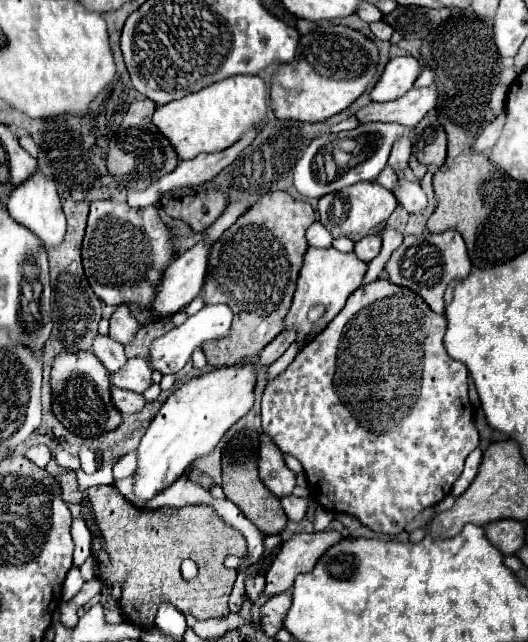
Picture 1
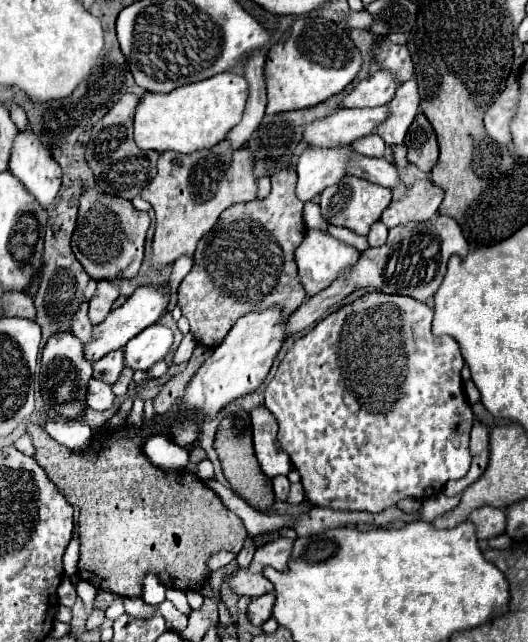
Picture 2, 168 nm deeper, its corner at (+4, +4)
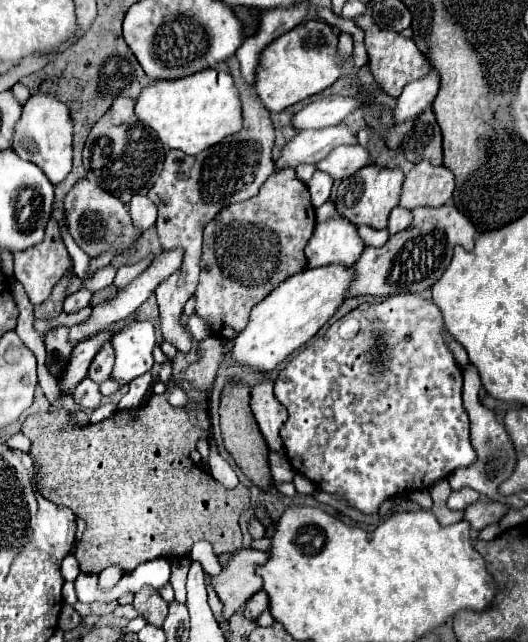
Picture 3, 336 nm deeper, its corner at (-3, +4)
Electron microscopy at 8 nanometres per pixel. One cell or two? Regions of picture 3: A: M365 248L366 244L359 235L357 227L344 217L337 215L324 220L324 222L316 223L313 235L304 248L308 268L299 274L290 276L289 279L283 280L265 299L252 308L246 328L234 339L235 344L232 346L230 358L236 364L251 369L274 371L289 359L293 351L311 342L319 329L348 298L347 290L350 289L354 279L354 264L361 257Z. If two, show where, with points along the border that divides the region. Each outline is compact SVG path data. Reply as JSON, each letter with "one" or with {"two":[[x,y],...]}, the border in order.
{"A":{"two":[[353,265],[346,266],[341,263],[334,263],[308,268]]}}

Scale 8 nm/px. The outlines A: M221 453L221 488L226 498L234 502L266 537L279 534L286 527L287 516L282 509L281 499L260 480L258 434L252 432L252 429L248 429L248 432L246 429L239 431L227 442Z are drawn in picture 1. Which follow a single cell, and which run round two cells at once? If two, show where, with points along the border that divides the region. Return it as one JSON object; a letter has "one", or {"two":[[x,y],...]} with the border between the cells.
{"A":"one"}

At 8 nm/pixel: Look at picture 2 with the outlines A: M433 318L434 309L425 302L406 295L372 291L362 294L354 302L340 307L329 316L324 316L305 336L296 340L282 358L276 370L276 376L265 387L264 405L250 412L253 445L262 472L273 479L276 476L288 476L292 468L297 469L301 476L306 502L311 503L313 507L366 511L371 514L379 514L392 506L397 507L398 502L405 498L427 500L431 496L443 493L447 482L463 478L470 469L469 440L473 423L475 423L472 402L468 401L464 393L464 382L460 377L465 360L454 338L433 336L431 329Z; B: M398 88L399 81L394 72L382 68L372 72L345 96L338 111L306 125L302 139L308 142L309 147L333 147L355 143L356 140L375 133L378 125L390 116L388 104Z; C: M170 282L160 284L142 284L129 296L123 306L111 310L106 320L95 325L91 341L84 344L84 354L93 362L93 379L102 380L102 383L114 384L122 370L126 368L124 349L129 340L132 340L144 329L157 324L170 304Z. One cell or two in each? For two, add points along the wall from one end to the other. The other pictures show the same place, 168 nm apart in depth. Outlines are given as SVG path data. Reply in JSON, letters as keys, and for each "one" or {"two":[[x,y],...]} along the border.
{"A":{"two":[[263,406],[276,421],[278,426],[276,441],[289,458],[293,467]]},"B":{"two":[[387,105],[363,107],[340,107]]},"C":{"two":[[123,349],[113,349],[93,362]]}}

